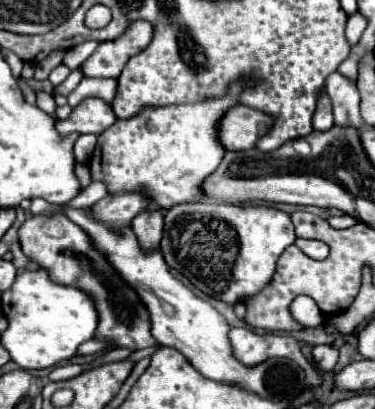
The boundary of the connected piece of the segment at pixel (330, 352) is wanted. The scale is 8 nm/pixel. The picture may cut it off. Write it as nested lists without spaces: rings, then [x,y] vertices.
[[[316,345],[312,349],[312,355],[322,371],[332,371],[338,361],[338,349],[334,345]]]

